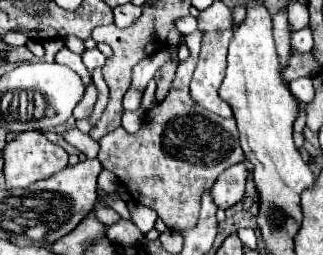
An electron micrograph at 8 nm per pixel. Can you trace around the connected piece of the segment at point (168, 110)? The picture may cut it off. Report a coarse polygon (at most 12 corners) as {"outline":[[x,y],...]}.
{"outline":[[201,31],[165,101],[97,157],[171,231],[245,159],[235,119],[189,97]]}

